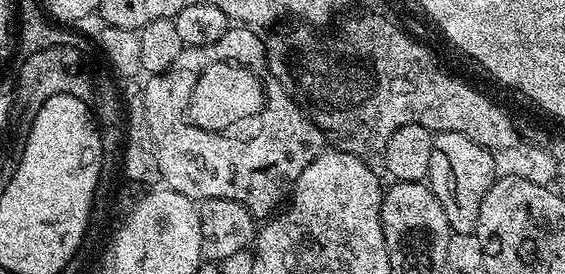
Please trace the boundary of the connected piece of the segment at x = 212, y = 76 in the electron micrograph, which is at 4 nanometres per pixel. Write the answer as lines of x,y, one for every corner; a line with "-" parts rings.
217,61
212,67
204,67
196,79
196,87
190,100
189,120
202,129
223,131
263,112
264,81
253,68
233,61

